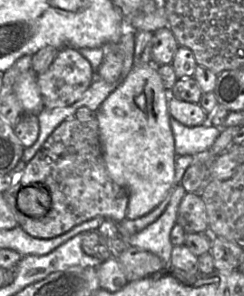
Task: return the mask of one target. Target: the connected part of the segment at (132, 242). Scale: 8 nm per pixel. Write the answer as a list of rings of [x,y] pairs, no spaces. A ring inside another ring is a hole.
[[[181,184],[177,185],[163,214],[152,224],[128,239],[127,246],[140,248],[158,256],[165,265],[170,266],[173,245],[170,233],[177,223],[179,204],[187,192]]]

